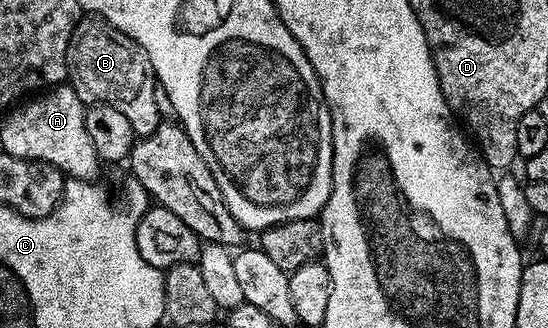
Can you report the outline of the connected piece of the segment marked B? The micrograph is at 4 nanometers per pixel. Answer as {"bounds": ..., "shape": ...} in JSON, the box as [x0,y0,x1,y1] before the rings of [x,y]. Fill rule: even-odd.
{"bounds":[67,17,161,136],"shape":[[[98,17],[84,18],[76,25],[75,32],[71,34],[71,44],[67,50],[67,69],[70,87],[76,91],[77,97],[86,100],[88,104],[108,103],[113,105],[113,109],[118,109],[129,120],[129,125],[133,125],[136,136],[151,135],[159,127],[161,116],[157,109],[155,70],[145,49],[141,49],[141,45],[137,45],[137,41],[133,41],[128,35],[121,33],[121,29],[109,25]]]}

